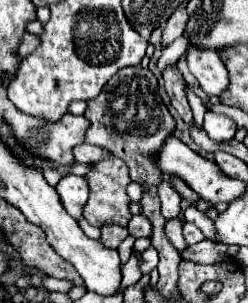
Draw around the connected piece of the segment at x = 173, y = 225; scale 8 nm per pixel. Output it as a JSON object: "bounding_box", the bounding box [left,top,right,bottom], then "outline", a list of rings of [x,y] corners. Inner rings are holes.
{"bounding_box":[165,218,188,251],"outline":[[[180,218],[167,220],[165,224],[165,233],[178,251],[183,251],[188,247],[182,233],[183,225],[184,223]]]}

